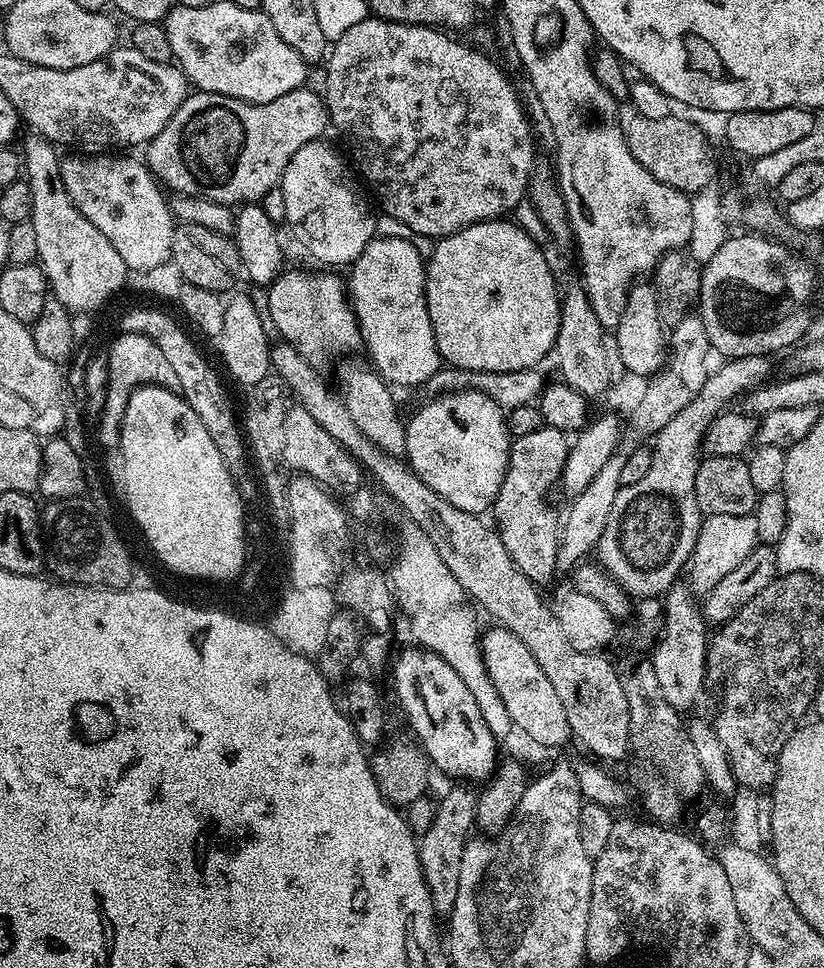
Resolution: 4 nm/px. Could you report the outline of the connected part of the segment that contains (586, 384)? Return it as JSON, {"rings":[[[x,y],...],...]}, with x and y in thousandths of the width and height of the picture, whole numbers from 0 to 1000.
{"rings":[[[699,291],[682,302],[680,317],[680,336],[672,361],[675,380],[680,383],[678,392],[692,398],[701,407],[706,407],[715,415],[733,411],[738,405],[740,392],[735,379],[735,357],[733,349],[735,341],[726,333],[721,318],[716,316],[716,308],[711,304],[708,292]]]}

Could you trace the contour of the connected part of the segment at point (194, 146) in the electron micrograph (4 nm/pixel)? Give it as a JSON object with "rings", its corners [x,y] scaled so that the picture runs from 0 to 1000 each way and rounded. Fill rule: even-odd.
{"rings":[[[373,90],[352,93],[352,97],[342,97],[342,101],[333,101],[333,105],[323,105],[322,107],[305,107],[297,103],[279,101],[274,97],[260,97],[258,95],[238,93],[227,99],[221,105],[221,110],[216,110],[216,114],[211,114],[211,122],[206,122],[206,126],[201,126],[201,130],[197,130],[194,137],[180,146],[177,150],[177,156],[180,156],[177,168],[181,178],[189,183],[191,187],[205,199],[221,202],[239,202],[240,205],[250,205],[255,209],[265,209],[278,213],[308,211],[314,209],[329,194],[339,191],[340,185],[345,183],[345,177],[352,167],[352,163],[357,163],[357,159],[362,159],[362,155],[367,155],[367,151],[371,151],[371,147],[390,144],[394,139],[393,135],[399,135],[399,132],[398,111],[393,108],[392,98],[387,94],[379,94]]]}

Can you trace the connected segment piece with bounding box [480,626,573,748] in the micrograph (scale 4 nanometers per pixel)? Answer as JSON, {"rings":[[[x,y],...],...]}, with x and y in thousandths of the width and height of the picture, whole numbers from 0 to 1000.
{"rings":[[[597,647],[592,654],[586,654],[583,669],[595,705],[598,706],[600,712],[604,713],[609,729],[614,729],[623,749],[630,754],[632,752],[648,768],[657,769],[660,773],[680,773],[688,764],[693,765],[695,758],[682,724],[677,721],[671,706],[640,670],[638,664],[619,651]]]}

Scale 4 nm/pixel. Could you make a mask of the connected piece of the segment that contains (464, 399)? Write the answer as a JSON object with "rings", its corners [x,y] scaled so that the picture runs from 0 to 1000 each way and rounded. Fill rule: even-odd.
{"rings":[[[569,400],[563,405],[540,405],[525,408],[523,412],[521,417],[512,418],[500,431],[494,431],[490,443],[493,478],[528,510],[541,514],[546,523],[579,531],[591,530],[604,514],[604,506],[609,506],[617,485],[619,451],[613,423],[607,421],[600,411]]]}

